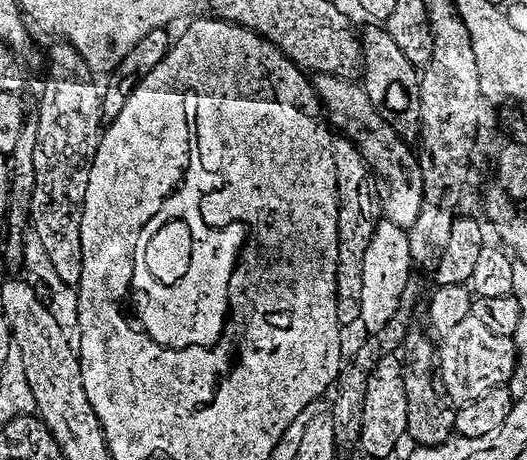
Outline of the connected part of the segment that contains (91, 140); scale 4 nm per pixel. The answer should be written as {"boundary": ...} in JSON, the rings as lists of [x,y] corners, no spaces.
{"boundary":[[[59,40],[50,49],[50,62],[46,65],[46,82],[42,85],[42,98],[38,101],[38,114],[36,120],[38,126],[36,127],[36,151],[32,155],[32,163],[34,164],[34,174],[36,175],[36,183],[32,191],[32,203],[30,204],[30,215],[28,218],[29,228],[36,234],[37,238],[41,240],[41,245],[45,246],[46,254],[53,264],[54,270],[60,275],[60,279],[64,283],[77,287],[80,283],[80,267],[82,266],[82,248],[80,247],[80,219],[82,218],[82,204],[84,203],[84,191],[88,191],[88,175],[90,168],[94,162],[94,156],[98,150],[98,139],[100,130],[103,128],[104,122],[102,120],[102,107],[100,104],[100,85],[96,82],[95,74],[91,73],[88,65],[86,65],[81,55],[70,45],[69,41]]]}

